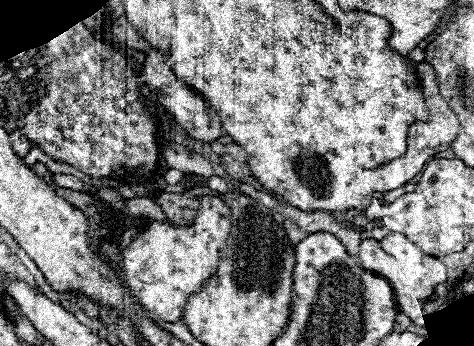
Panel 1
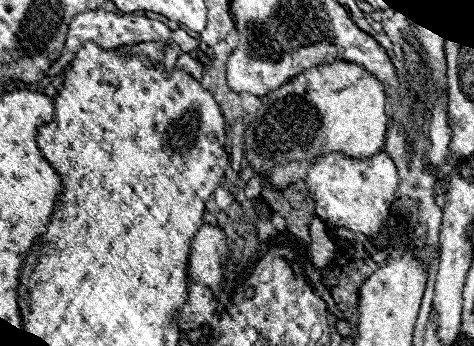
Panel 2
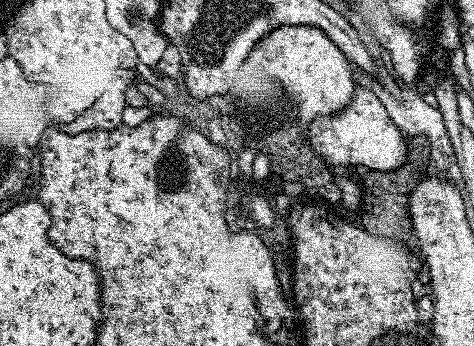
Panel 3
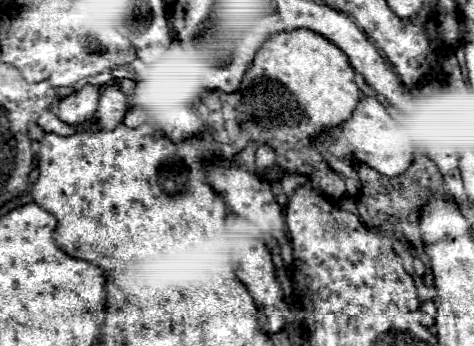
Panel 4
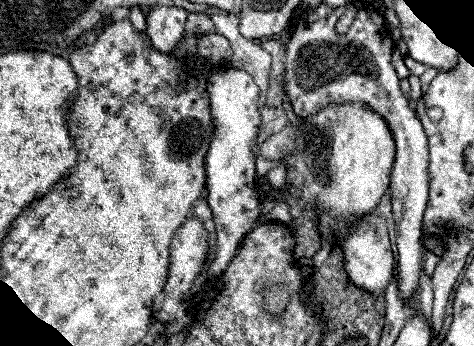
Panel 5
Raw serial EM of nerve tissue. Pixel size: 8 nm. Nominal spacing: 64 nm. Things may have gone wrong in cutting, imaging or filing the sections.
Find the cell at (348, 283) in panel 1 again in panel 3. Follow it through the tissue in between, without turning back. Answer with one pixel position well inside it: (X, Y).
(215, 18)

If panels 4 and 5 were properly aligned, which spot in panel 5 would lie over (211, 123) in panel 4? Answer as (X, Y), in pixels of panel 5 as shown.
(252, 119)

